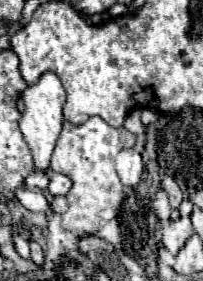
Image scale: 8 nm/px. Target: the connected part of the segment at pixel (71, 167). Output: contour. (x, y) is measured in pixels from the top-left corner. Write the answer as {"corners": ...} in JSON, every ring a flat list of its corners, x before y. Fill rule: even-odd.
{"corners":[[92,116,84,124,70,124,64,120,60,138,56,142,50,168,70,176,72,188,66,194,68,212,62,216,64,230,78,230,96,234,104,224,116,216,116,208,124,202,124,186,116,174,114,158,124,148,134,148,136,136,126,128,112,128,100,116]]}

